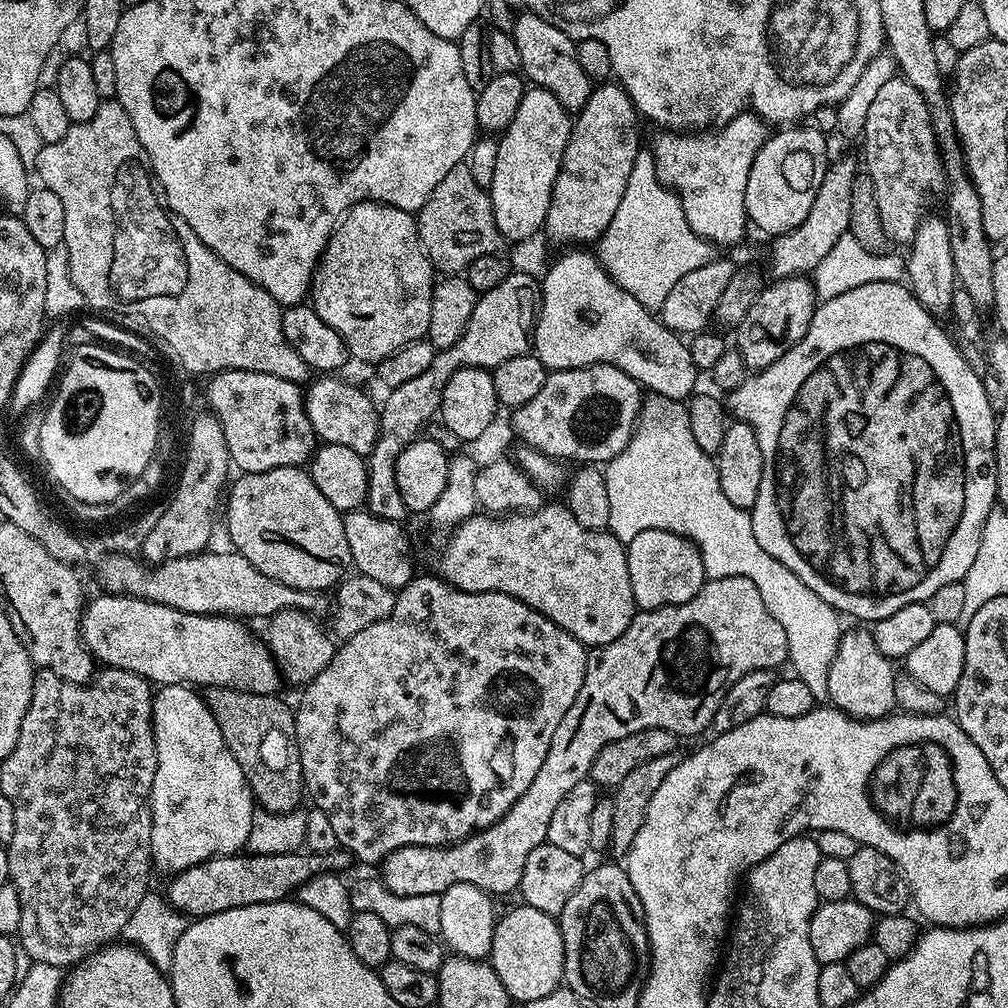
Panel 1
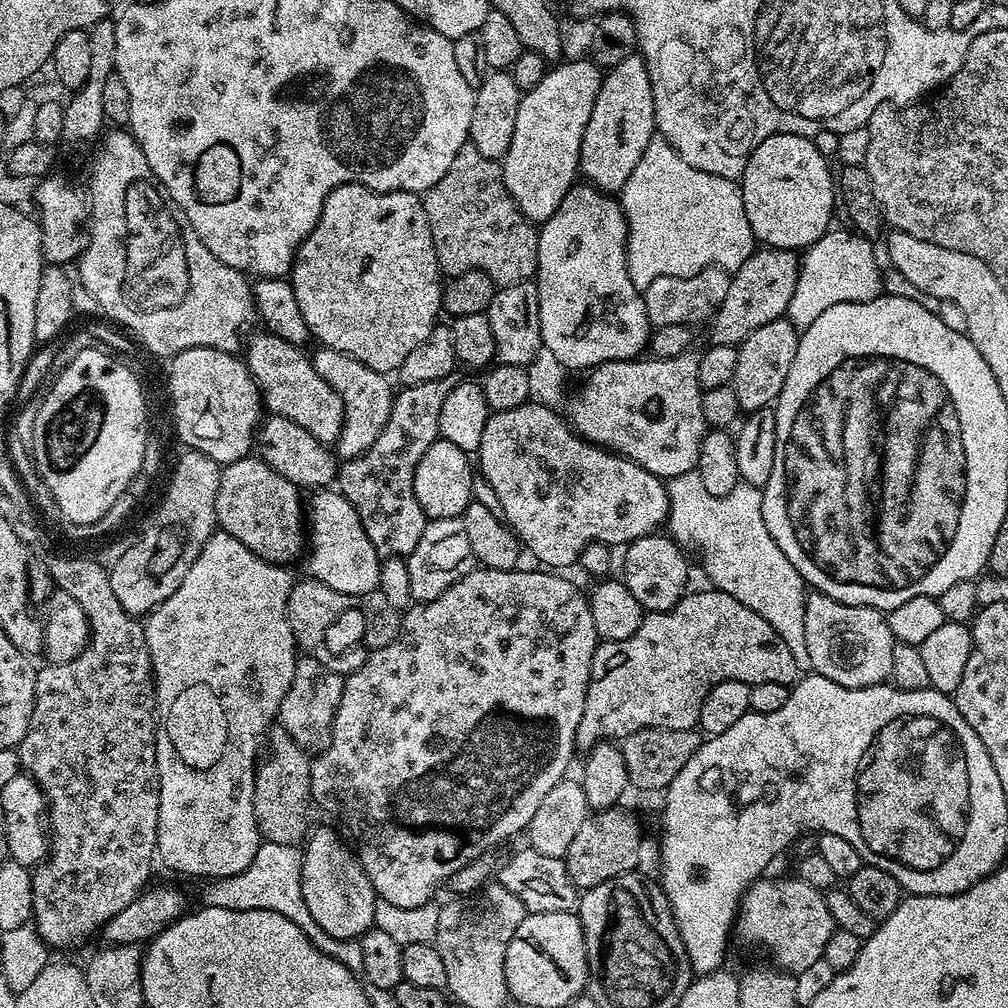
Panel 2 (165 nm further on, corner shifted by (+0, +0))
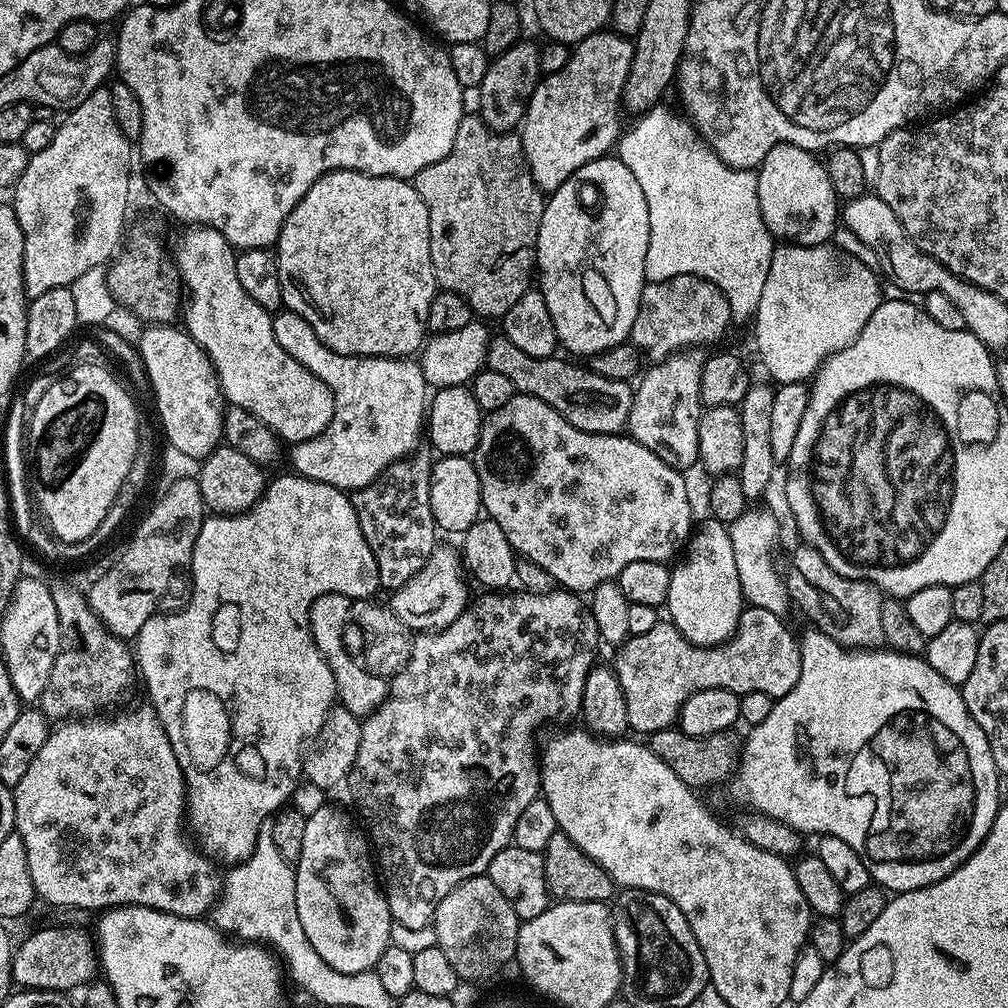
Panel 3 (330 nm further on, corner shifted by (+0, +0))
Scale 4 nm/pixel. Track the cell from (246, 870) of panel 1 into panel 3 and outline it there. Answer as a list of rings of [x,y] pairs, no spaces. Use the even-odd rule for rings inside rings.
[[[58,924],[58,926],[50,926],[48,928],[42,928],[34,933],[32,933],[30,936],[26,937],[21,943],[20,941],[17,943],[17,946],[13,949],[12,953],[12,962],[11,962],[11,974],[12,974],[12,980],[13,983],[24,990],[32,991],[34,989],[42,989],[44,992],[63,992],[65,994],[71,993],[70,990],[78,987],[83,987],[84,985],[87,985],[95,976],[93,976],[94,972],[97,973],[98,970],[98,960],[97,957],[94,955],[94,946],[92,943],[91,935],[88,933],[84,933],[83,929],[80,929],[76,926],[69,926],[65,924]]]

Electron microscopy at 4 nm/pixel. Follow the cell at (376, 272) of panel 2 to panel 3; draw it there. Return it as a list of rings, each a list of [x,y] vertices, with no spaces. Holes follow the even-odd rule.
[[[327,172],[290,210],[286,222],[280,231],[280,237],[274,245],[274,255],[278,266],[278,282],[282,282],[282,294],[280,295],[283,307],[287,311],[298,314],[310,322],[310,330],[318,334],[318,338],[330,350],[347,356],[394,356],[397,358],[412,358],[419,353],[426,343],[428,331],[428,315],[430,314],[430,302],[435,298],[438,285],[436,272],[432,269],[430,258],[430,218],[426,214],[426,202],[418,198],[415,187],[407,180],[399,180],[393,176],[371,176],[368,172]]]

